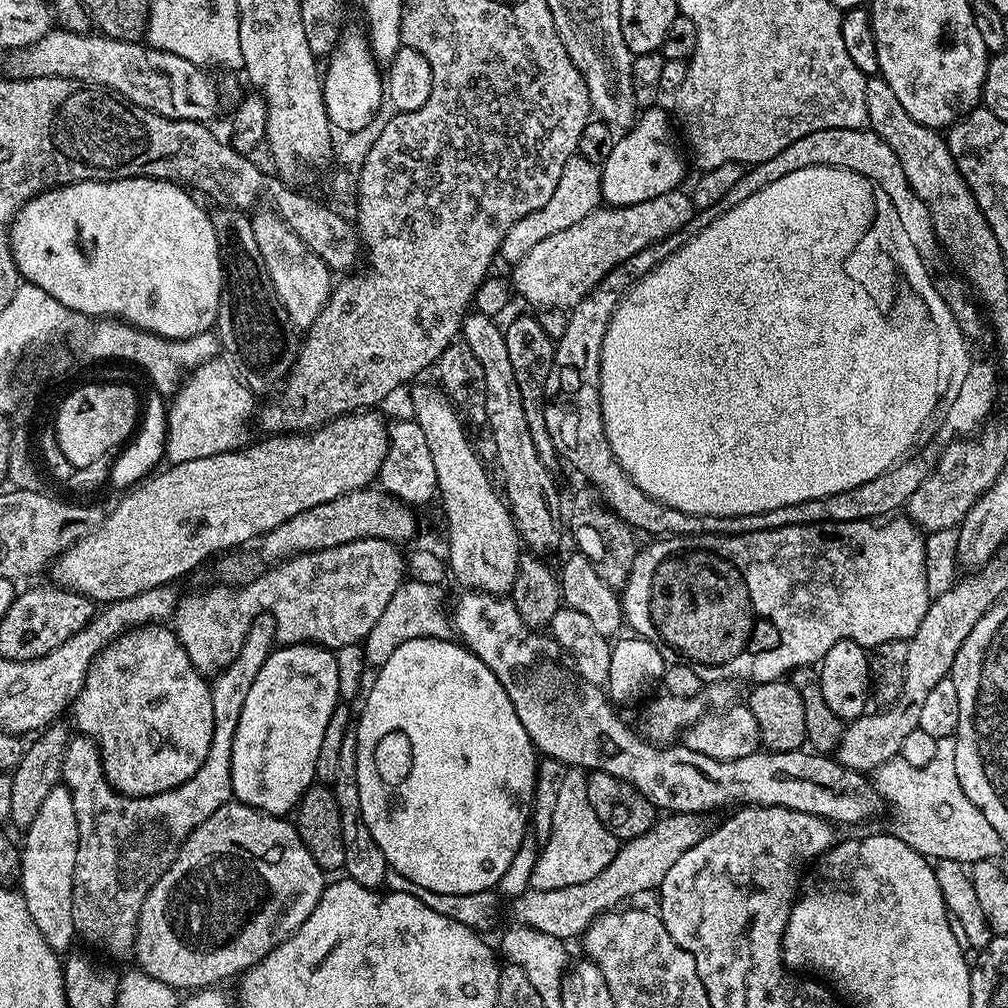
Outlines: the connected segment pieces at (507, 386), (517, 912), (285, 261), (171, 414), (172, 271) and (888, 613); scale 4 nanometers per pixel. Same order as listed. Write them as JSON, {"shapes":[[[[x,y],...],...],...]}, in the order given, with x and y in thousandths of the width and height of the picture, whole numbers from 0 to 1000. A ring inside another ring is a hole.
{"shapes":[[[[473,308],[465,309],[460,315],[458,326],[459,340],[474,355],[478,371],[482,375],[482,425],[488,428],[488,440],[492,443],[492,460],[500,475],[499,491],[504,507],[512,519],[512,527],[517,537],[524,540],[529,549],[544,550],[547,544],[556,540],[556,492],[552,489],[549,469],[538,460],[530,446],[526,435],[522,412],[519,407],[518,390],[515,387],[510,366],[506,361],[505,348],[497,322],[487,313]]],[[[659,808],[650,814],[647,821],[639,827],[620,833],[609,847],[605,859],[585,871],[585,875],[573,875],[573,879],[558,879],[546,883],[534,883],[527,880],[517,889],[507,894],[508,909],[513,918],[529,921],[538,927],[546,927],[546,931],[554,931],[561,935],[578,930],[579,924],[587,918],[599,905],[614,902],[626,889],[634,885],[654,882],[657,871],[661,871],[661,863],[685,843],[700,827],[700,820],[690,808]]],[[[273,209],[258,210],[249,215],[252,224],[252,237],[256,239],[256,252],[260,252],[260,260],[264,264],[264,272],[268,276],[274,296],[279,307],[291,326],[305,327],[315,315],[325,298],[325,291],[331,285],[331,274],[325,263],[319,260],[298,238],[290,225],[282,219],[281,213]]],[[[211,355],[187,370],[182,381],[175,386],[166,402],[166,433],[162,455],[168,461],[188,458],[192,454],[204,454],[217,448],[229,448],[239,443],[242,424],[250,409],[252,390],[242,382],[233,364],[225,356]]],[[[130,175],[127,179],[82,179],[76,183],[62,183],[40,190],[30,196],[16,209],[7,227],[8,239],[14,252],[16,266],[27,281],[38,284],[58,296],[62,304],[70,310],[88,315],[118,315],[124,321],[131,321],[143,329],[152,329],[166,337],[188,335],[192,331],[207,328],[213,322],[218,299],[218,285],[222,270],[218,267],[216,256],[216,236],[210,223],[210,215],[196,199],[190,198],[191,191],[169,179],[157,179],[149,175]]],[[[881,514],[876,518],[866,518],[863,516],[844,516],[843,518],[831,518],[830,516],[816,516],[814,520],[785,520],[784,522],[776,522],[775,524],[761,524],[760,526],[752,526],[751,528],[741,528],[740,530],[732,530],[731,532],[660,532],[658,534],[648,535],[647,540],[643,540],[632,547],[631,553],[627,556],[627,561],[623,566],[623,573],[619,577],[617,590],[615,591],[615,602],[618,604],[618,618],[628,623],[626,625],[632,632],[643,635],[649,641],[655,643],[660,652],[666,653],[668,656],[676,659],[686,659],[693,664],[695,676],[698,677],[727,677],[726,675],[746,675],[747,680],[759,679],[760,677],[768,677],[769,675],[781,672],[790,663],[801,663],[810,661],[814,658],[817,650],[829,637],[835,634],[845,634],[854,642],[864,645],[871,642],[875,637],[883,637],[884,635],[900,635],[911,625],[915,615],[919,612],[923,592],[919,583],[919,542],[918,529],[910,524],[904,516],[900,514]]]]}

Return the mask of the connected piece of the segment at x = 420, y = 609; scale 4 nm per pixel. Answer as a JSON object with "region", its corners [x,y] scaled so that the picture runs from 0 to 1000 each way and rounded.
{"region":[[[402,574],[400,579],[391,585],[391,593],[387,593],[383,605],[379,605],[379,613],[371,617],[371,625],[359,636],[361,654],[366,660],[376,661],[399,641],[399,637],[407,637],[415,633],[428,635],[443,635],[450,624],[445,604],[440,604],[440,595],[437,592],[438,584],[431,580],[423,580],[411,574]]]}

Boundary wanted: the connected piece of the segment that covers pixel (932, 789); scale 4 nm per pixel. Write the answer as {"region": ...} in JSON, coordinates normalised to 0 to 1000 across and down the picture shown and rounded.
{"region":[[[938,732],[930,735],[930,747],[919,760],[903,760],[888,752],[870,762],[867,777],[880,805],[885,805],[884,824],[926,854],[948,852],[966,858],[971,853],[988,853],[998,845],[998,838],[990,823],[978,815],[978,808],[958,792],[946,764],[947,743],[947,733]]]}

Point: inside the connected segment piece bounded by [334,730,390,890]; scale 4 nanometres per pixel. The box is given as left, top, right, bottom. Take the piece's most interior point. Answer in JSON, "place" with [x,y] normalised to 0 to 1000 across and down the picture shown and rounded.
{"place":[362,857]}

